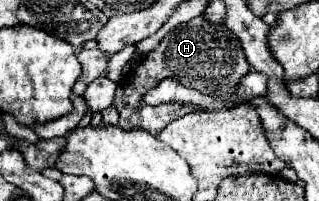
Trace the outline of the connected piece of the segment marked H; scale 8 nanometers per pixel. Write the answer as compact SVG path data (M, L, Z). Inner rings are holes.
M203 16L193 18L187 24L179 24L173 32L161 38L155 50L151 50L145 60L139 62L139 66L133 70L133 74L127 74L115 94L113 106L119 110L119 126L123 130L141 128L151 134L161 132L167 124L173 120L185 116L187 112L197 112L199 108L189 108L189 104L159 104L149 106L143 102L143 96L147 90L155 88L161 80L177 76L181 84L193 90L209 92L209 96L229 96L233 88L237 88L237 80L241 80L243 72L249 72L249 62L245 60L245 54L241 52L241 44L237 44L237 36L229 32L227 28L221 28L221 24L209 24Z

